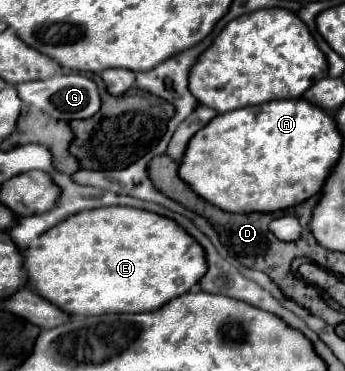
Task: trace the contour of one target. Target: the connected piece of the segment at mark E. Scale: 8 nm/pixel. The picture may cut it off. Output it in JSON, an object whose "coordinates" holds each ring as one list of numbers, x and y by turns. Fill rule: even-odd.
{"coordinates":[[100,207,100,209,76,213,68,217,66,221,58,223,56,227,52,227,50,231,46,231,44,235,40,235,38,239,34,239,28,251,24,251,24,267,26,267,30,283,38,289,38,293,50,299,60,309,68,311,70,315,106,315,106,313,144,313,144,311,160,309,164,303,168,303,176,295,184,295,194,285,198,285,204,271,208,271,208,261,204,261,204,247,196,239,192,239,192,235,186,233,174,219,162,217,158,213,148,213,144,209,132,209,132,207]]}

